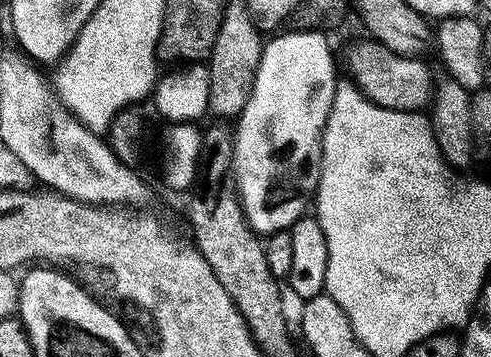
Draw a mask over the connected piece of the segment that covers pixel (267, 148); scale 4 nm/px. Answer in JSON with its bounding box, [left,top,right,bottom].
[233,31,337,299]

